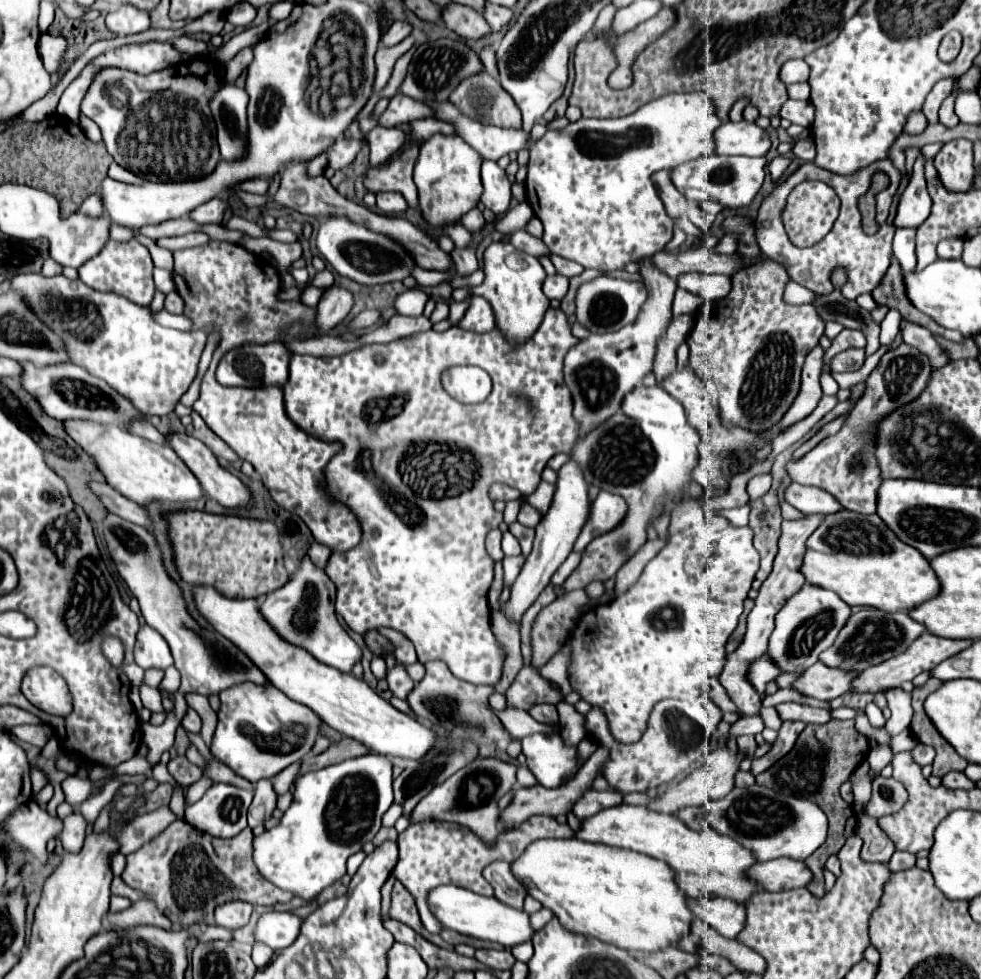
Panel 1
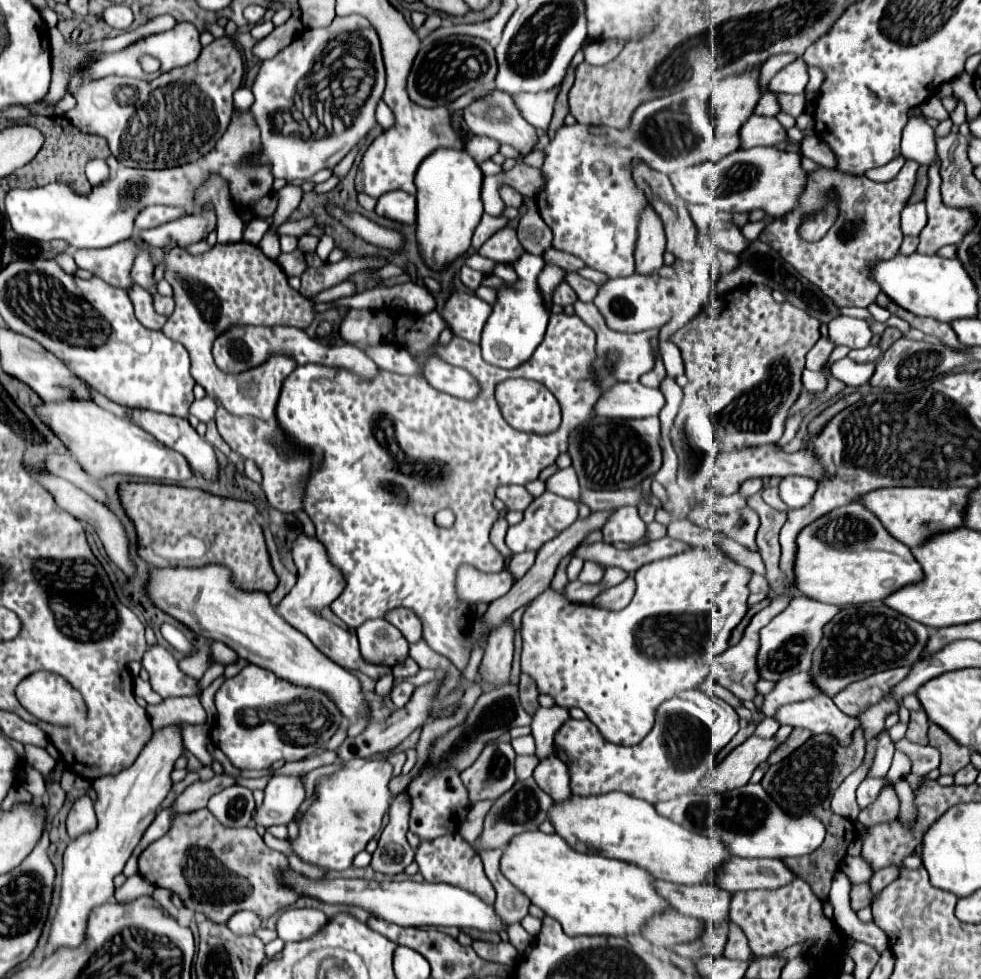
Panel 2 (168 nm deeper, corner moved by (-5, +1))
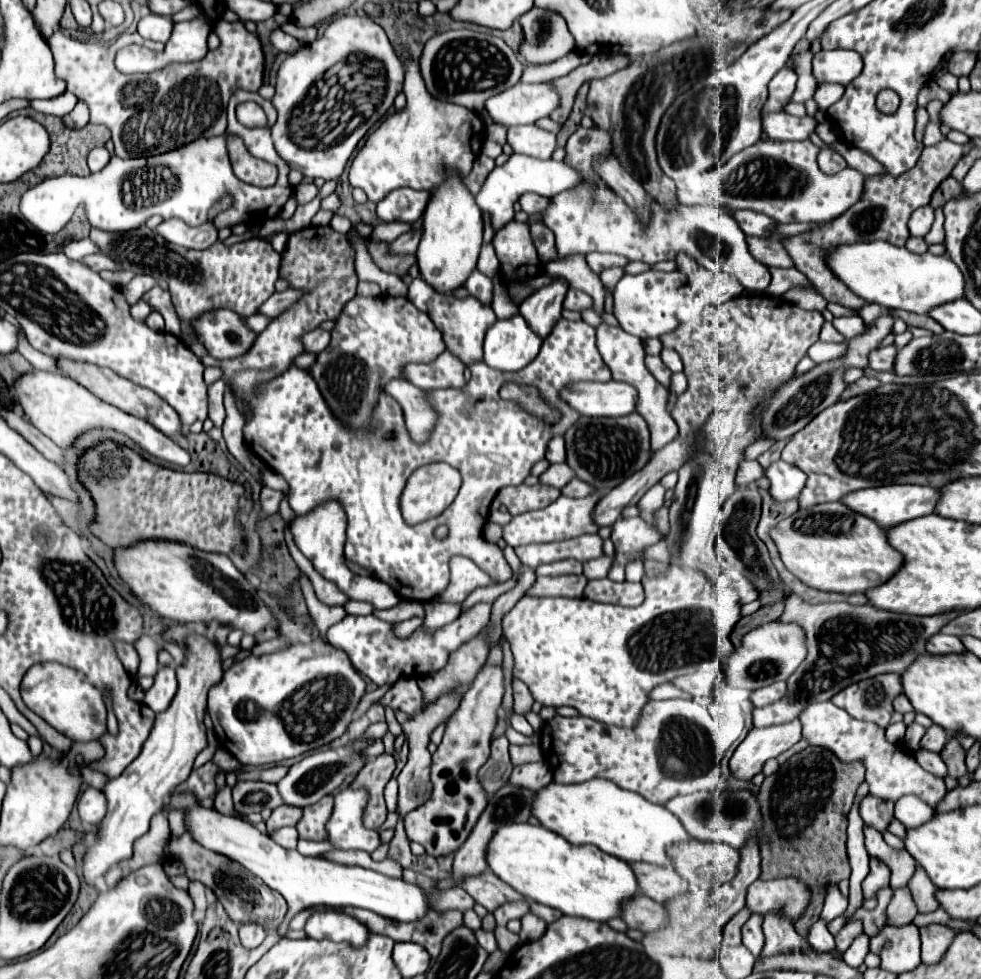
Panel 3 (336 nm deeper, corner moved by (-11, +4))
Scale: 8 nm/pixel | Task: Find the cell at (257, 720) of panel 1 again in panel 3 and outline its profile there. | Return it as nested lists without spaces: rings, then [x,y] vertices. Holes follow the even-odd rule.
[[[320,634],[308,644],[292,644],[280,652],[248,656],[234,662],[220,684],[208,694],[208,714],[212,724],[220,726],[218,734],[222,748],[238,758],[240,764],[276,764],[286,758],[302,756],[314,748],[330,744],[334,738],[344,734],[352,722],[352,714],[366,692],[364,678],[354,670],[348,654],[330,646],[326,636]]]

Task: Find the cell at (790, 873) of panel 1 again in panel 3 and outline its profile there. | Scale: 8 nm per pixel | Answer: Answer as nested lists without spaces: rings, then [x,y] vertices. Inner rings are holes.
[[[700,840],[670,846],[670,858],[674,858],[672,870],[676,870],[684,880],[704,882],[708,888],[730,882],[740,860],[736,848]]]

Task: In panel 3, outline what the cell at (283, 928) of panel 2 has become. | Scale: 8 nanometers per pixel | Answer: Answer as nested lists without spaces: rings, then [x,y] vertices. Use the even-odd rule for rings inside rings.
[[[318,910],[304,926],[306,934],[316,940],[332,940],[346,942],[352,948],[364,946],[366,938],[370,938],[370,928],[358,922],[356,918],[332,910]]]

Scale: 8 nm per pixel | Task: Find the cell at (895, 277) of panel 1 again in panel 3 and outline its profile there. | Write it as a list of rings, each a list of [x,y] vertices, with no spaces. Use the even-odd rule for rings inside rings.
[[[890,310],[896,318],[902,318],[904,322],[906,322],[906,326],[918,326],[918,328],[926,328],[926,330],[930,330],[930,332],[934,332],[934,334],[942,334],[944,332],[944,328],[938,324],[938,322],[934,322],[932,318],[928,318],[928,316],[920,316],[920,314],[906,314],[906,310]]]

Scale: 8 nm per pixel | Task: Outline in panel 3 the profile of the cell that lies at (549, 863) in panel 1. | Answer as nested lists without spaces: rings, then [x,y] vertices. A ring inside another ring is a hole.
[[[536,824],[500,826],[486,848],[488,868],[532,902],[556,908],[566,916],[608,922],[620,916],[620,906],[638,894],[636,876],[628,862],[604,854],[596,846],[574,846],[562,836]]]

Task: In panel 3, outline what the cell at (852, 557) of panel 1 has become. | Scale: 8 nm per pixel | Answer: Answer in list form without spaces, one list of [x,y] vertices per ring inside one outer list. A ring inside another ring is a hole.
[[[840,502],[800,508],[770,530],[780,560],[800,582],[826,592],[864,592],[884,584],[900,566],[902,554],[886,542],[884,530],[868,516],[854,514]]]

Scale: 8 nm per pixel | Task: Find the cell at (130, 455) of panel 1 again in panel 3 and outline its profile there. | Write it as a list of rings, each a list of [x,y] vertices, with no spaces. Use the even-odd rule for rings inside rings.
[[[32,370],[30,374],[22,374],[18,380],[14,380],[12,392],[14,392],[14,402],[22,408],[26,420],[34,428],[38,428],[42,434],[46,434],[52,442],[56,442],[60,448],[72,446],[76,436],[90,428],[112,428],[112,430],[124,432],[146,452],[166,460],[172,466],[184,468],[190,462],[190,454],[182,446],[178,446],[172,438],[166,438],[166,434],[156,430],[152,424],[138,420],[132,414],[126,414],[108,402],[98,400],[84,386],[80,386],[72,378],[64,378],[62,374]]]

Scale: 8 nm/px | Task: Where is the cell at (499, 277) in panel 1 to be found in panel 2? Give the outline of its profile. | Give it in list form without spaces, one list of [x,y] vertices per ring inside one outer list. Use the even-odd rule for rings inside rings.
[[[524,253],[512,263],[518,279],[514,283],[504,283],[496,289],[496,303],[492,305],[492,315],[482,331],[482,357],[498,367],[514,369],[530,359],[534,349],[540,345],[550,319],[550,307],[538,287],[538,277],[544,269],[544,259],[532,253]]]

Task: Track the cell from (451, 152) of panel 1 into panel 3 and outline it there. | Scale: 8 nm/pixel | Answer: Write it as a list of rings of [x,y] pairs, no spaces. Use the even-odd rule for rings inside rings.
[[[460,176],[448,178],[442,186],[436,188],[424,212],[424,234],[416,252],[422,280],[440,294],[452,294],[456,288],[464,286],[470,270],[474,270],[478,262],[482,230],[482,210],[474,202],[474,196],[466,190]]]

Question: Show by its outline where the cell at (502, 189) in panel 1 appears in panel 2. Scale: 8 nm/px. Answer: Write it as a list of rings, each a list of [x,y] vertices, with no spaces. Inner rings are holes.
[[[508,185],[500,187],[500,197],[508,207],[520,207],[522,205],[522,195],[516,193],[516,189],[512,189]]]

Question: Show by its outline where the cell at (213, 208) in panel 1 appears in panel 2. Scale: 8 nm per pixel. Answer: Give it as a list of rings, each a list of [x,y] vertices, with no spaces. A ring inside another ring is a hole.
[[[206,209],[202,213],[186,215],[182,219],[164,223],[164,225],[154,227],[154,229],[138,231],[138,237],[146,245],[154,245],[154,247],[162,247],[168,241],[176,241],[180,247],[186,247],[190,243],[200,241],[214,227],[216,227],[216,213],[212,209]]]

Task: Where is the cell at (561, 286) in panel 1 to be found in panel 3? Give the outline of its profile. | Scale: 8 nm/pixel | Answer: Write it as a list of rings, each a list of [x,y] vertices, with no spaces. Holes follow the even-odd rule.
[[[570,288],[568,294],[566,294],[566,298],[564,298],[564,308],[566,310],[576,310],[576,312],[588,310],[588,308],[592,308],[592,298],[586,292]]]

